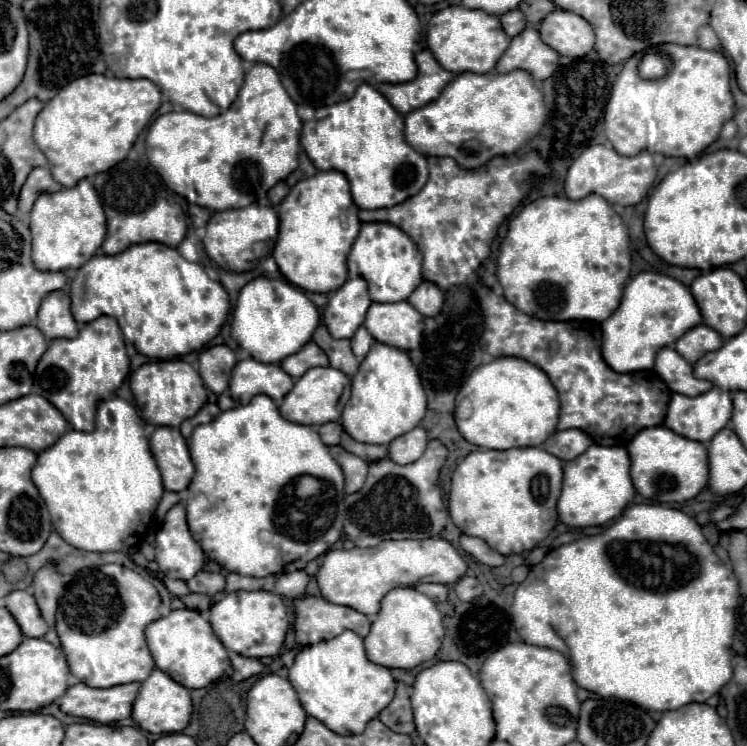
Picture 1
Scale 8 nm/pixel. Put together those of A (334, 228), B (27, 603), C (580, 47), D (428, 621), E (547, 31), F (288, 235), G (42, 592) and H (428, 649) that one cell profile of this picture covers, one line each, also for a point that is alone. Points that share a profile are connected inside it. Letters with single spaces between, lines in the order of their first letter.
A F
B
C E
D H
G

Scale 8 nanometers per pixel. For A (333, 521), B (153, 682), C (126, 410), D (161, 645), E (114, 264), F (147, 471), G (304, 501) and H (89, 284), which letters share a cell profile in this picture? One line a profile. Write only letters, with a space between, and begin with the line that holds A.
A G
B
C F
D
E H

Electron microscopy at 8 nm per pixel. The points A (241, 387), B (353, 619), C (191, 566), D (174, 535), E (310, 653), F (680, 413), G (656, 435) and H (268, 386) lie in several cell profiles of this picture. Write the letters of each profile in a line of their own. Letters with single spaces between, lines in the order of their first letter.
A H
B
C D
E
F
G

